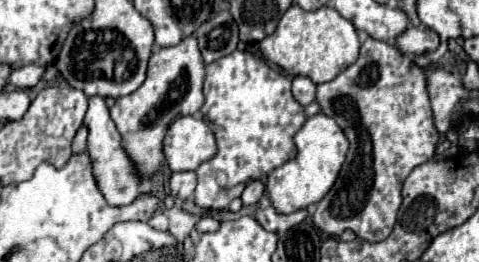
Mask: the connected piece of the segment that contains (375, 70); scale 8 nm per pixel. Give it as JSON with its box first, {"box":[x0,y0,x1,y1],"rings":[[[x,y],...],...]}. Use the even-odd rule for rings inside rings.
{"box":[313,38,439,244],"rings":[[[367,38],[361,44],[361,52],[355,64],[343,70],[335,80],[317,86],[317,102],[321,106],[321,112],[331,116],[343,128],[351,146],[335,186],[315,208],[313,224],[335,238],[341,236],[343,230],[353,230],[359,238],[371,244],[381,242],[393,232],[393,226],[397,222],[403,180],[411,174],[415,166],[433,158],[439,140],[425,88],[423,68],[413,66],[411,58],[405,56],[397,46],[391,46],[383,40]]]}

